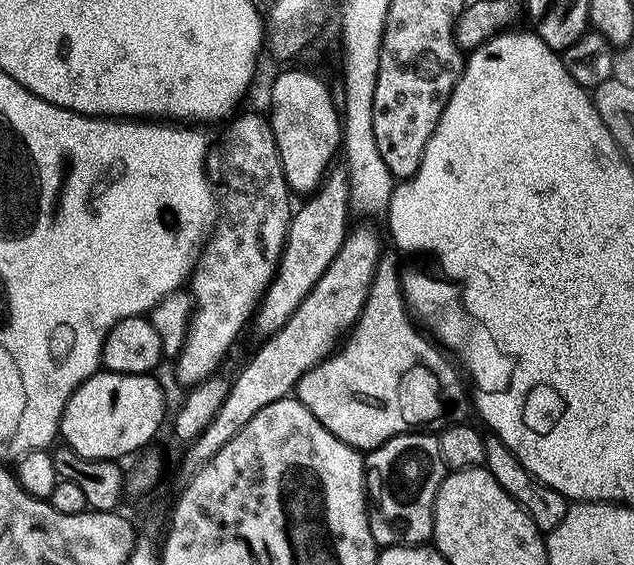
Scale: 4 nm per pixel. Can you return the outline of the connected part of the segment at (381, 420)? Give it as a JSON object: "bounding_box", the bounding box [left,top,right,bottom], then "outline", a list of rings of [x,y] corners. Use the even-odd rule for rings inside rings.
{"bounding_box":[294,255,470,451],"outline":[[[388,255],[381,256],[366,303],[346,340],[339,346],[340,353],[325,356],[319,365],[312,366],[302,374],[294,390],[296,400],[312,412],[314,419],[318,419],[318,423],[322,423],[330,435],[361,451],[374,450],[400,433],[428,427],[431,421],[452,423],[463,418],[460,416],[470,409],[470,393],[464,390],[465,378],[457,362],[447,352],[444,354],[440,350],[443,348],[431,336],[423,337],[416,330],[415,323],[402,285],[400,289],[400,269],[395,259]]]}

